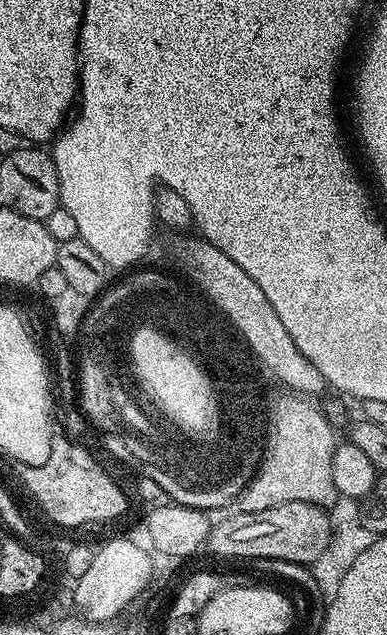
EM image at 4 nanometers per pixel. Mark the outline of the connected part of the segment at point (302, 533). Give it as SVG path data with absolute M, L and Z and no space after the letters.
M289 503L251 515L235 514L235 519L215 522L207 535L205 546L222 559L282 560L293 563L296 559L311 559L314 550L326 543L327 525L321 506L308 503Z

